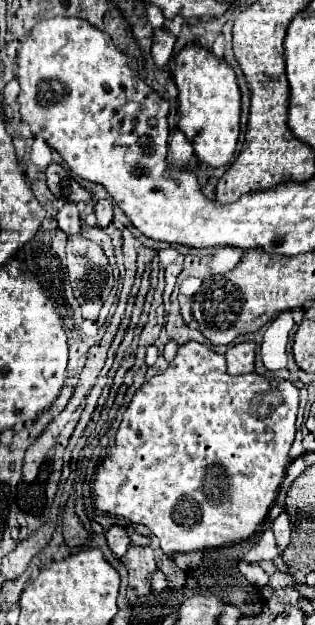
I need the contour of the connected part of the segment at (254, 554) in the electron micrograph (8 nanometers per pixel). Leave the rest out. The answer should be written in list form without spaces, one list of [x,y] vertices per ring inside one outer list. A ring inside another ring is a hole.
[[[266,528],[264,534],[260,536],[260,540],[246,552],[242,554],[240,560],[249,563],[259,563],[261,561],[271,561],[280,556],[280,550],[276,546],[275,538],[272,536],[272,530]]]

